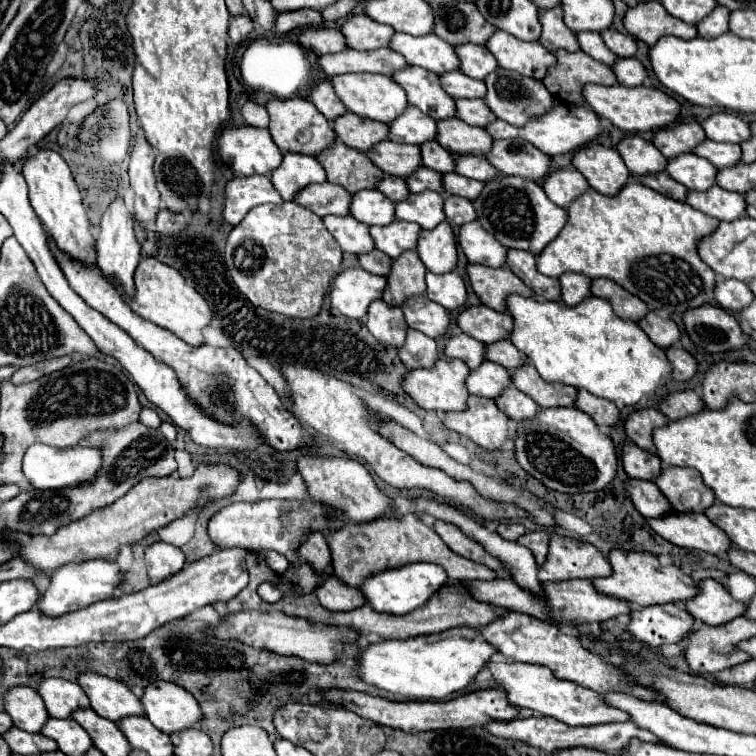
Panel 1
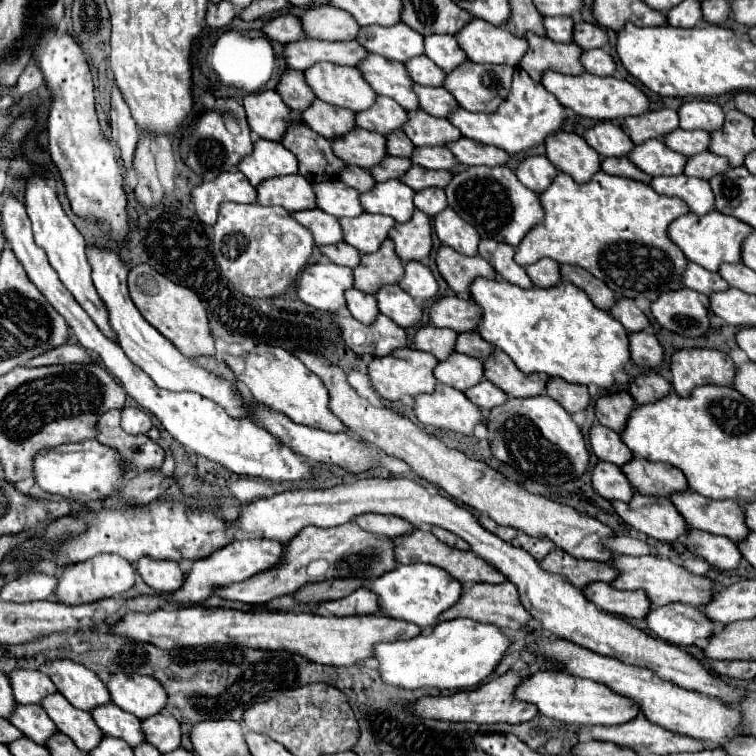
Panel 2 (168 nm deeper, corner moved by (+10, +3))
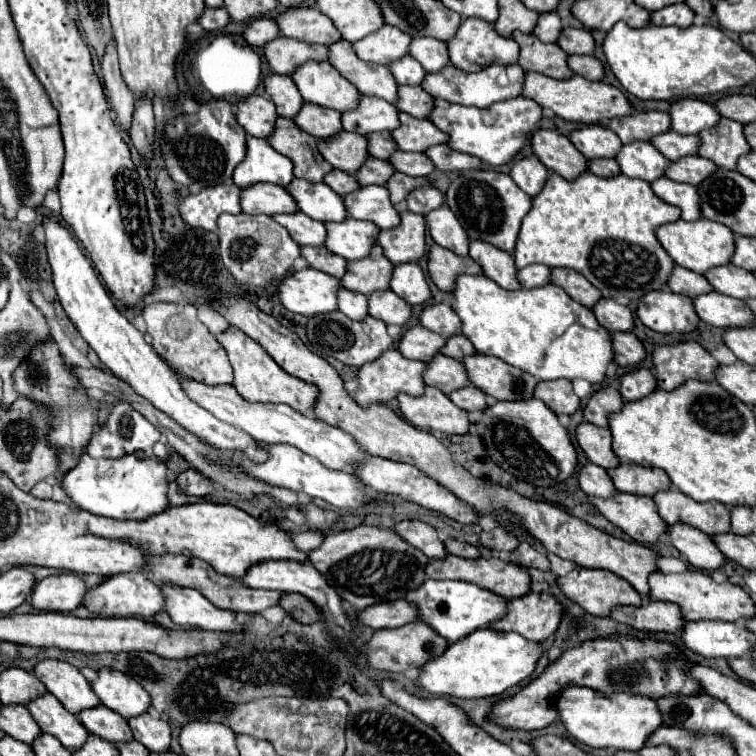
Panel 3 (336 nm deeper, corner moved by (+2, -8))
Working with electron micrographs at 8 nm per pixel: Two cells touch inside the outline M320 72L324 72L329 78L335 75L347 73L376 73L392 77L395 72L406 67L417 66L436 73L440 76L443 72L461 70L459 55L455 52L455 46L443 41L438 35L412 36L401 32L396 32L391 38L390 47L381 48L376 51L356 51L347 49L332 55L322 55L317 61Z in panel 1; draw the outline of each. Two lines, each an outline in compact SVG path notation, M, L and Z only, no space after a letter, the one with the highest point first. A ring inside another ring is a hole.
M396 32L391 38L390 48L401 54L409 66L423 67L438 76L443 72L461 70L455 46L434 33L412 36Z
M390 47L376 51L347 49L332 55L322 55L317 61L320 72L329 78L347 73L376 73L392 77L395 72L410 67L405 58Z

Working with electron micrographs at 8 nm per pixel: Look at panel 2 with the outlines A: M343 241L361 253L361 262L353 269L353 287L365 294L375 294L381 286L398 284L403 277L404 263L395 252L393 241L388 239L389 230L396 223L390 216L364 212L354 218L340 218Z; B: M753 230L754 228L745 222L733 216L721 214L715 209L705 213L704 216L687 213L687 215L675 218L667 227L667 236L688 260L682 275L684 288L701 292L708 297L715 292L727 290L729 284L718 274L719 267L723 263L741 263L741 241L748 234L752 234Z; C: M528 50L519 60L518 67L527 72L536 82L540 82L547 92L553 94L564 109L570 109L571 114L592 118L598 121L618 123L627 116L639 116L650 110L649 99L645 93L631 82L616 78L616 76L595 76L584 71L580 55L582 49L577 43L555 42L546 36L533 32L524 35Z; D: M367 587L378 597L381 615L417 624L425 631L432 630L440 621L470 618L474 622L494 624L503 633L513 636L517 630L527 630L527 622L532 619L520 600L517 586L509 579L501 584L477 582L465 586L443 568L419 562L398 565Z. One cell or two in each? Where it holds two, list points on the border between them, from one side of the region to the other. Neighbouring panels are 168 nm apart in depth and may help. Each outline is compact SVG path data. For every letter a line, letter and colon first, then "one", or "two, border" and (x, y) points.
A: two, border (387, 239), (375, 251), (361, 253)
B: two, border (688, 261), (697, 263), (710, 271), (717, 272)
C: two, border (583, 71), (578, 74), (567, 74), (552, 69), (545, 69), (541, 73), (540, 81)
D: two, border (465, 586), (458, 600), (438, 616), (440, 620)

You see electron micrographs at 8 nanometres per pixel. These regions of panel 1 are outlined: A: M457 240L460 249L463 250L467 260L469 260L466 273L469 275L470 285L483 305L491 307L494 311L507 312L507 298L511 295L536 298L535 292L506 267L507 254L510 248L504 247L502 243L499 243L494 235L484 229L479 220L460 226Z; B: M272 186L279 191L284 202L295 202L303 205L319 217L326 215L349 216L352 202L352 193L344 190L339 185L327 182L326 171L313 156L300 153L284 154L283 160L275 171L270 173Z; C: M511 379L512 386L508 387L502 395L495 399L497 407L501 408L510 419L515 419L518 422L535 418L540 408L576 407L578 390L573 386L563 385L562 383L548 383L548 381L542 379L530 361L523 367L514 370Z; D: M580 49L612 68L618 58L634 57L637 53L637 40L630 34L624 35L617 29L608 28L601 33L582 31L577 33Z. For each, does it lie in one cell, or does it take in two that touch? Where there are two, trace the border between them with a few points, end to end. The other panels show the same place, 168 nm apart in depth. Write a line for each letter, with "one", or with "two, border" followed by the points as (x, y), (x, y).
A: two, border (469, 264), (477, 263), (493, 267), (505, 266)
B: two, border (326, 182), (308, 184), (294, 197), (294, 201)
C: two, border (512, 386), (522, 391), (540, 407)
D: two, border (600, 33), (604, 44), (618, 57)

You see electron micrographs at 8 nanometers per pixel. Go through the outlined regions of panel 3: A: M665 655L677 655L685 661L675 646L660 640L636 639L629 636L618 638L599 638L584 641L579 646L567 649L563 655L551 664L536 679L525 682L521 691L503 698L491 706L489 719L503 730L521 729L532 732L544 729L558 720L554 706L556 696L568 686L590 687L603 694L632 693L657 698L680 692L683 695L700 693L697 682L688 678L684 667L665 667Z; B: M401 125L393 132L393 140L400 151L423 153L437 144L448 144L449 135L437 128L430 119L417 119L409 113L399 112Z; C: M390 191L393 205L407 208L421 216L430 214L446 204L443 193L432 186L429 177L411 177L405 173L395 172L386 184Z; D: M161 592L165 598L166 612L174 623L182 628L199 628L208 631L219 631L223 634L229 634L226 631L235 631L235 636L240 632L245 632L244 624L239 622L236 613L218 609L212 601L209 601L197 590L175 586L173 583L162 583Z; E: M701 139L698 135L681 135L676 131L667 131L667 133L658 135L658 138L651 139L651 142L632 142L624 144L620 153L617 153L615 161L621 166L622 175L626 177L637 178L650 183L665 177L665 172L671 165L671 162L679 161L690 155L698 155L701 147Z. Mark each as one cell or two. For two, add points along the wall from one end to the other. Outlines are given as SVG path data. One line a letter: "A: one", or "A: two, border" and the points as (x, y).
A: one
B: one
C: two, border (431, 186), (417, 187), (407, 196), (403, 202), (404, 204)
D: one
E: two, border (649, 142), (661, 152), (672, 161)

